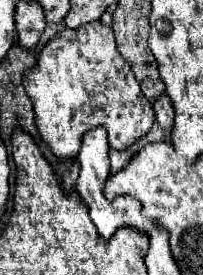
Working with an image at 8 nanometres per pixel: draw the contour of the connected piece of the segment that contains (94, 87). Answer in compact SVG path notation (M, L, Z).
M99 21L87 23L79 29L63 29L39 51L37 63L25 69L25 91L35 109L35 123L43 141L65 163L77 157L81 137L85 131L105 125L109 131L109 145L125 149L135 139L143 137L155 113L129 67L115 47L111 27Z

